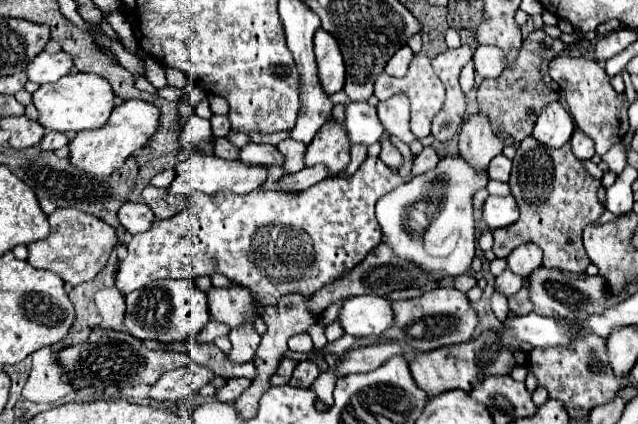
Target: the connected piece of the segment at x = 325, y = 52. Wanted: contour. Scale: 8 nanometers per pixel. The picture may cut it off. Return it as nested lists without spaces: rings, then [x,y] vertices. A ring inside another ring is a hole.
[[[323,29],[315,31],[315,57],[319,67],[319,79],[323,89],[333,95],[343,89],[345,65],[337,41]]]

